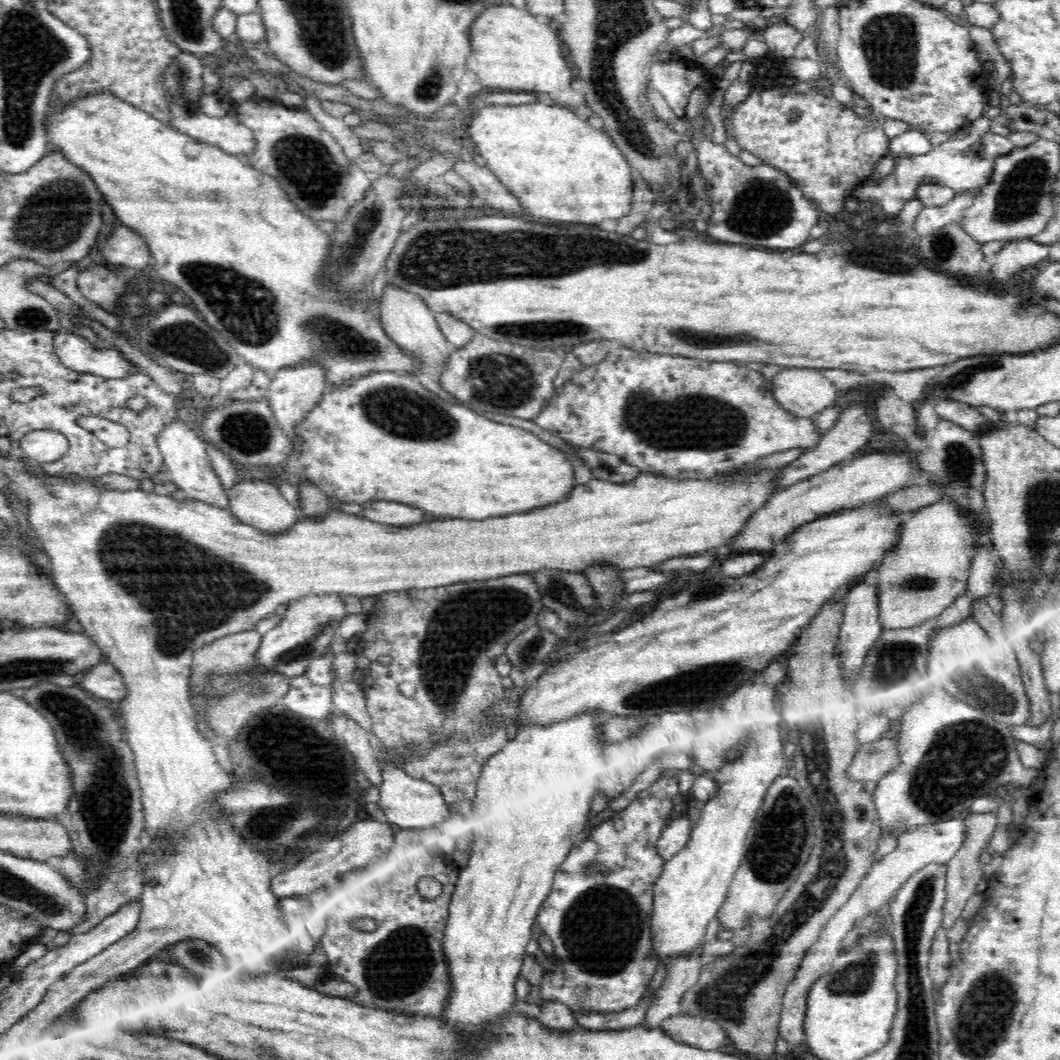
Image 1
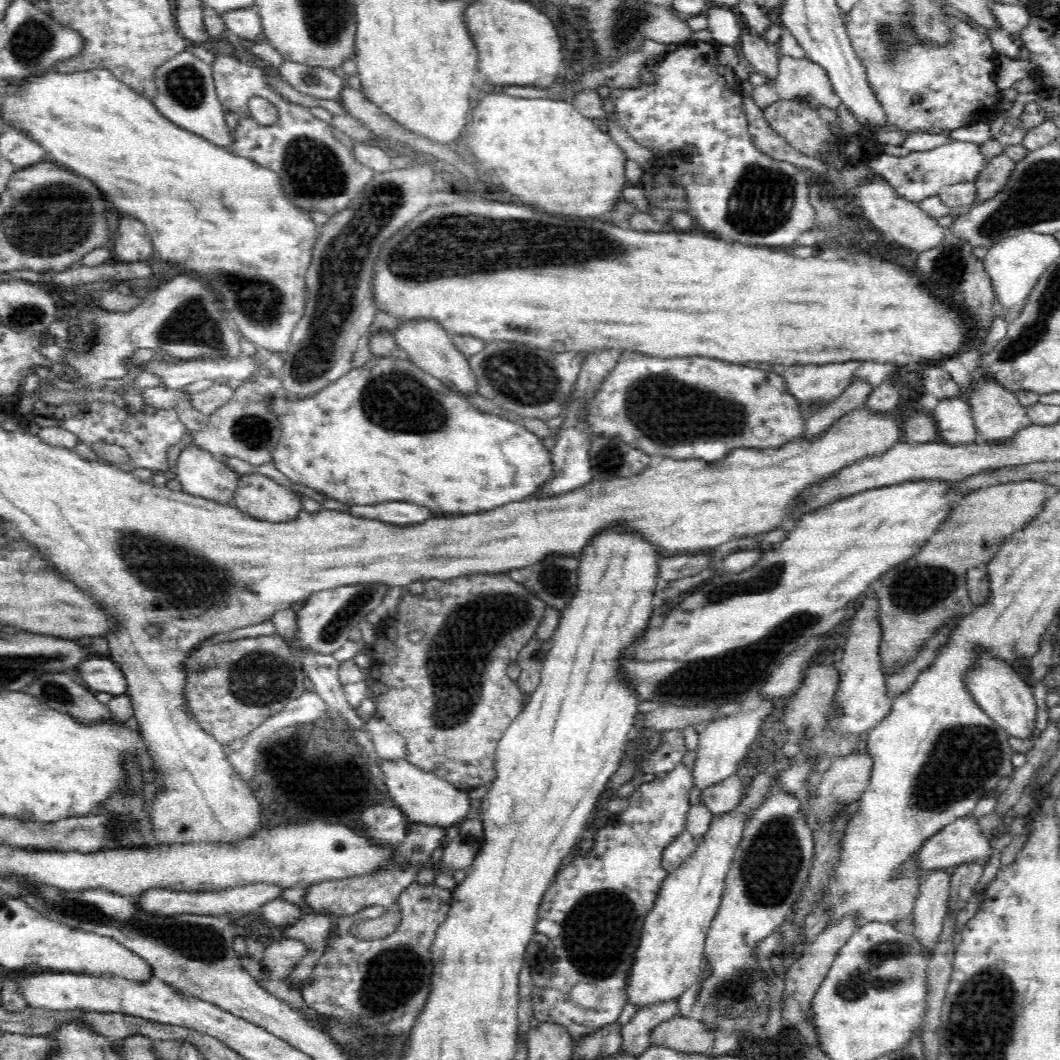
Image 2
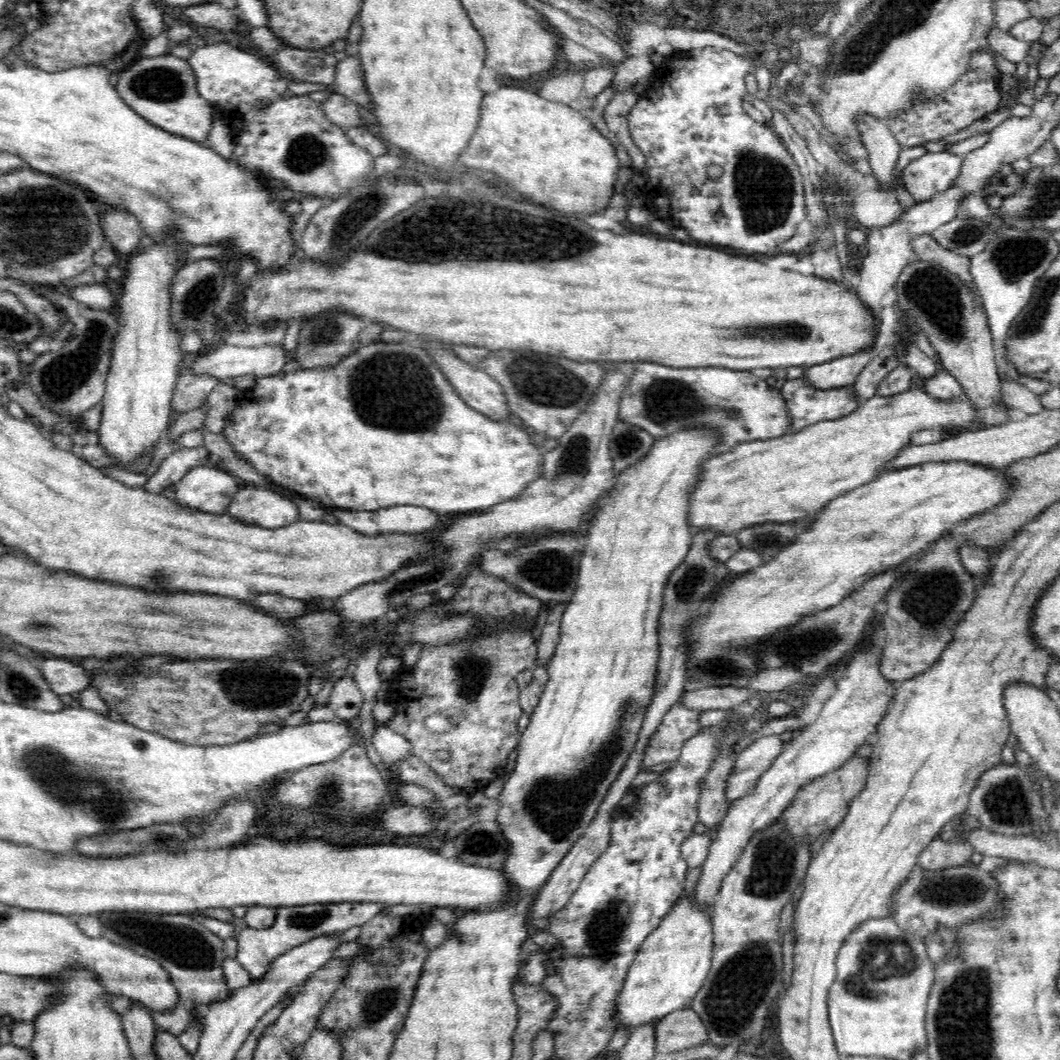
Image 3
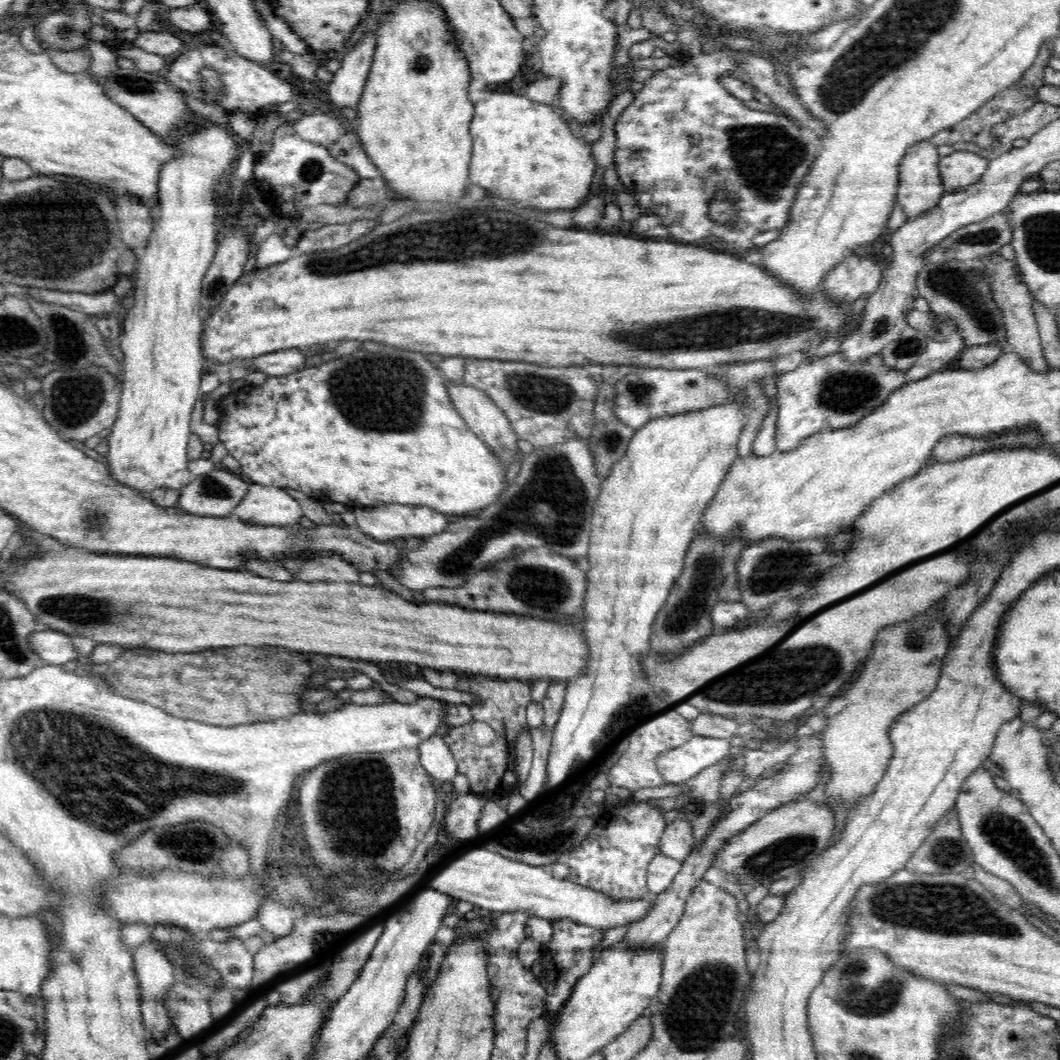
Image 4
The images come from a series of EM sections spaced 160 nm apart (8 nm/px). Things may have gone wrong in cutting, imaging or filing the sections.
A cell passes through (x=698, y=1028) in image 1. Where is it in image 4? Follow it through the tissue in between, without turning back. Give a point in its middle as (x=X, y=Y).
(x=630, y=1043)

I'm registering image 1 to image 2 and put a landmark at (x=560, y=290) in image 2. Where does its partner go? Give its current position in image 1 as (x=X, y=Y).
(x=554, y=293)

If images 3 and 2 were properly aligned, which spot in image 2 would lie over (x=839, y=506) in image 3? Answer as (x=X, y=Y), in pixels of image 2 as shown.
(x=836, y=511)

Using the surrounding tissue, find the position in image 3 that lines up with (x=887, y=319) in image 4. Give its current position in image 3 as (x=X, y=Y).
(x=868, y=331)

